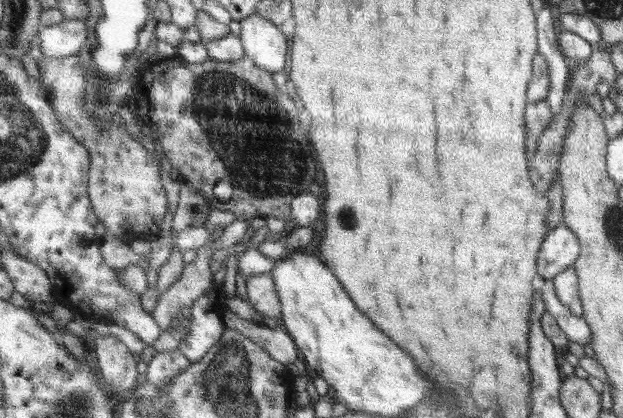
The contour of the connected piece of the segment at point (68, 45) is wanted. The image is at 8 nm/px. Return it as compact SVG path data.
M66 20L57 25L45 27L40 33L40 48L51 58L69 58L77 55L87 39L87 24L84 20Z

